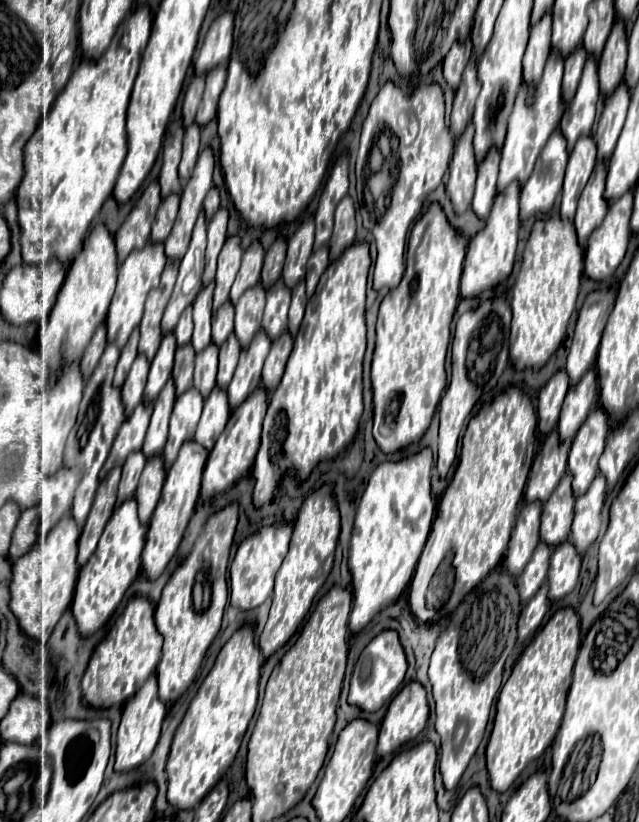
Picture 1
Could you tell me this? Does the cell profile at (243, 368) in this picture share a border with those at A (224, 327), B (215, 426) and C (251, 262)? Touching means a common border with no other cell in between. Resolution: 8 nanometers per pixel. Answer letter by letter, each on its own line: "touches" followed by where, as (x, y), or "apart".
A: apart
B: touches (228, 400)
C: apart

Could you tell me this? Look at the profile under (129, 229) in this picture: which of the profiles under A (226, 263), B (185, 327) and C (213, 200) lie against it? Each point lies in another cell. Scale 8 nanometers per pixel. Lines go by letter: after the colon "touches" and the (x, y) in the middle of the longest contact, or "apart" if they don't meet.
A: apart
B: apart
C: apart

